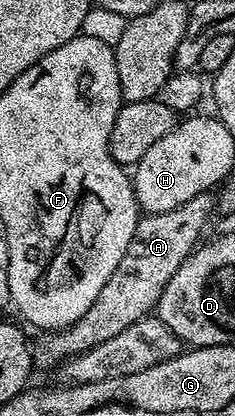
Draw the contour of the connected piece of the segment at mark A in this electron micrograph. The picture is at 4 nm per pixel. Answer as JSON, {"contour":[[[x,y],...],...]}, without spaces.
{"contour":[[[204,191],[175,209],[138,218],[135,237],[131,245],[127,245],[123,261],[119,261],[115,273],[111,273],[107,285],[103,285],[99,297],[95,297],[87,313],[83,313],[83,317],[79,317],[79,321],[75,321],[70,327],[54,331],[46,338],[49,339],[45,343],[46,357],[51,362],[60,364],[109,340],[110,337],[115,337],[118,333],[123,333],[123,329],[127,329],[127,325],[131,325],[137,319],[146,318],[156,308],[169,278],[198,246],[202,238],[201,230],[205,227],[212,207],[215,207],[214,196]]]}

